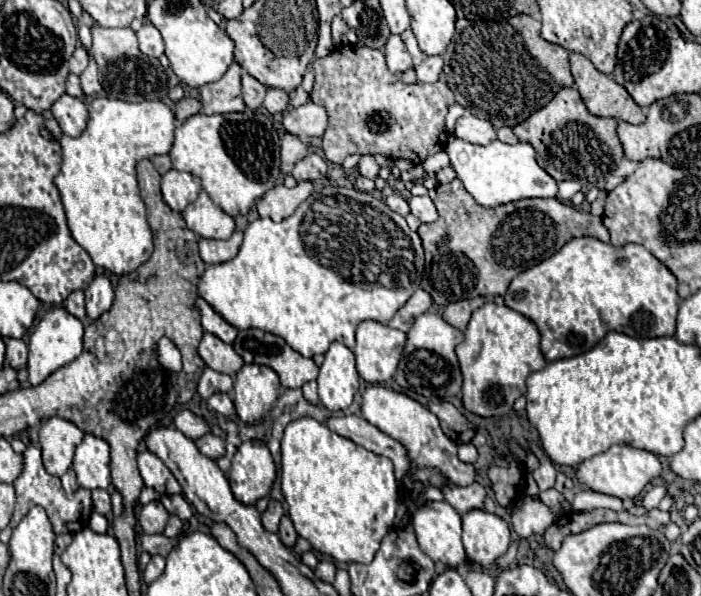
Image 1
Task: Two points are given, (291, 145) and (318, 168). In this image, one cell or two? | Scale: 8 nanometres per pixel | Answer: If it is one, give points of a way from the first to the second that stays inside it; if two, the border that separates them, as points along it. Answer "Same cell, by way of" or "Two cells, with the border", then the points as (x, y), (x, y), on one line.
Two cells, with the border (291, 174), (293, 168), (296, 166), (296, 163), (304, 159), (306, 155), (309, 155), (309, 152), (311, 150)

